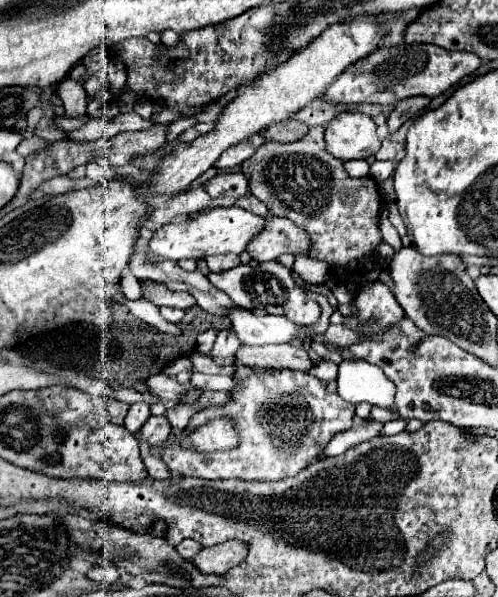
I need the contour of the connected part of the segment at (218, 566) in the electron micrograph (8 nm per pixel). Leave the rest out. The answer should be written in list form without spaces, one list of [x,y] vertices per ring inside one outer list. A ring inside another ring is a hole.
[[[229,540],[213,548],[203,548],[193,558],[193,564],[205,574],[227,574],[247,554],[249,554],[249,544],[245,544],[243,540]]]

